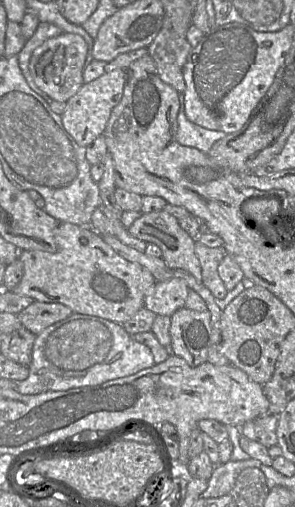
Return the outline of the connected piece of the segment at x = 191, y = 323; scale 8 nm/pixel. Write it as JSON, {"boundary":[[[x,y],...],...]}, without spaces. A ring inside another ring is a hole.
{"boundary":[[[184,306],[174,312],[170,318],[170,353],[183,358],[192,367],[207,362],[210,346],[219,344],[219,333],[212,328],[209,310],[198,312]]]}

